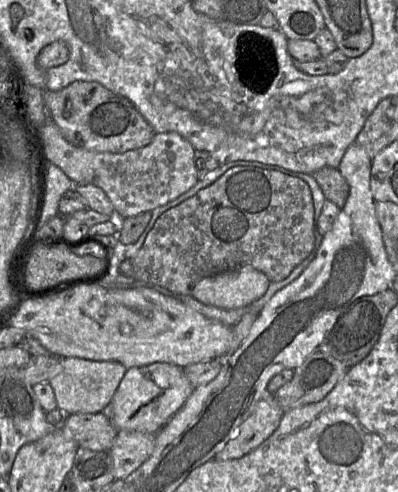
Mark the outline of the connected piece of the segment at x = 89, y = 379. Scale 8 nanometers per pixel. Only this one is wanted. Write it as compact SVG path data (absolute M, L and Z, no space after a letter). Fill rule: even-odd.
M62 358L62 371L49 381L58 408L67 415L100 413L112 401L127 368L115 361L93 361L82 358Z

